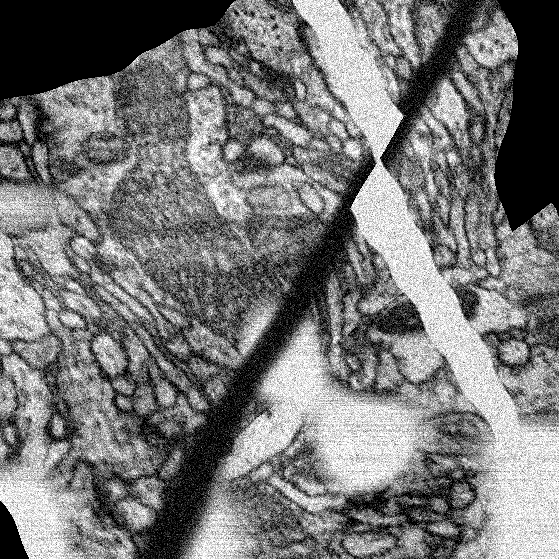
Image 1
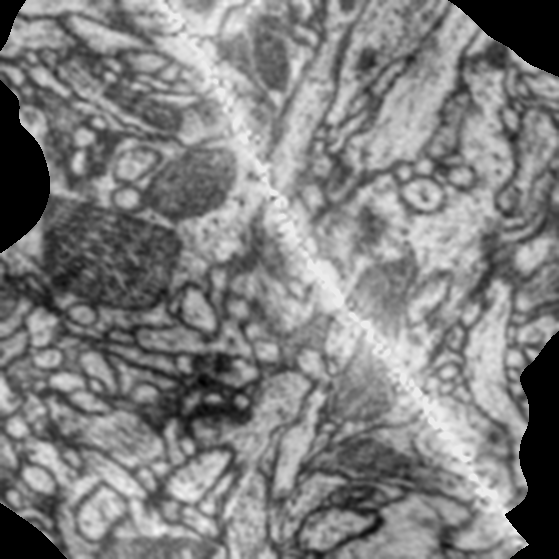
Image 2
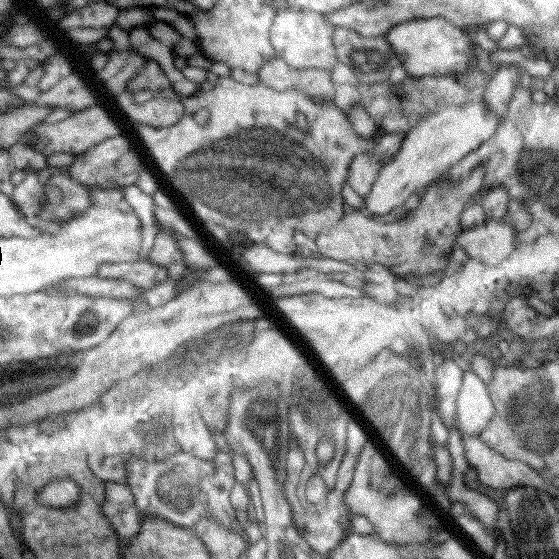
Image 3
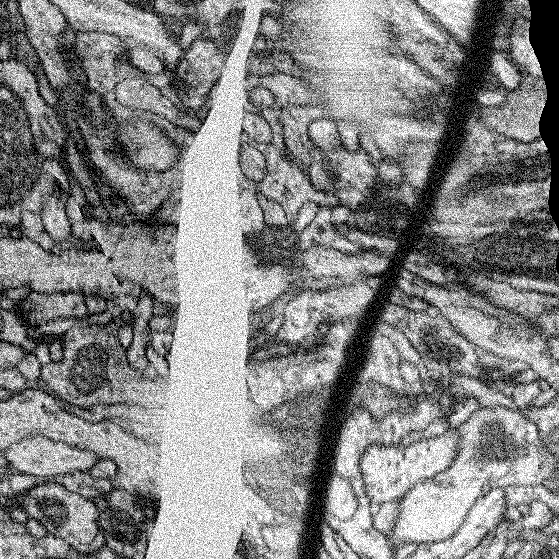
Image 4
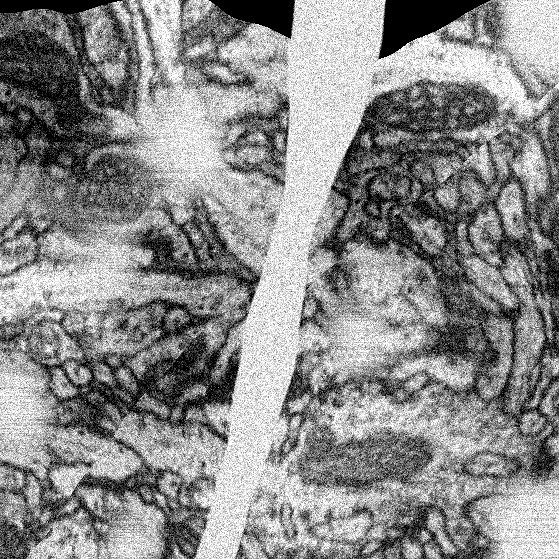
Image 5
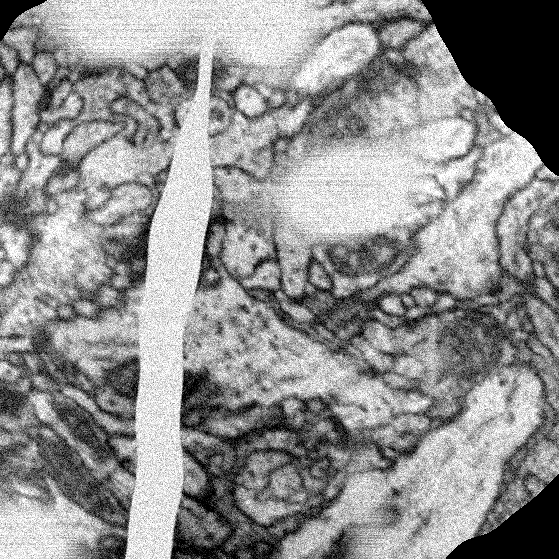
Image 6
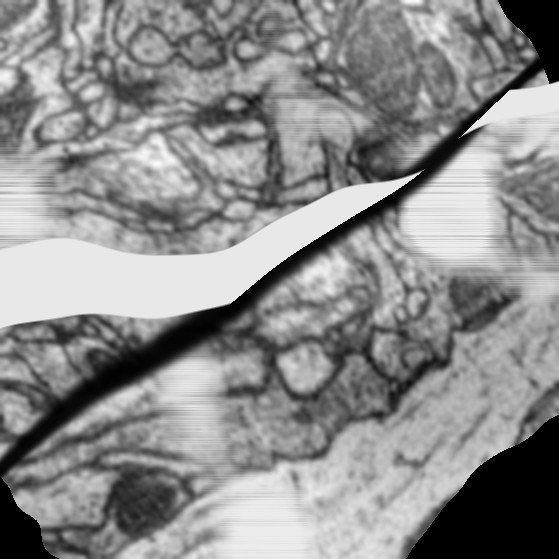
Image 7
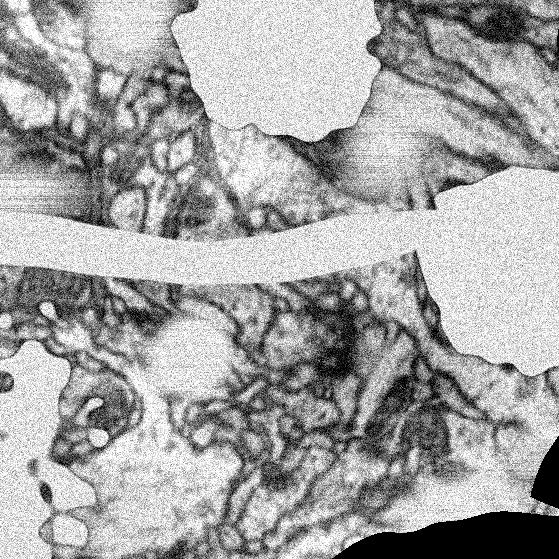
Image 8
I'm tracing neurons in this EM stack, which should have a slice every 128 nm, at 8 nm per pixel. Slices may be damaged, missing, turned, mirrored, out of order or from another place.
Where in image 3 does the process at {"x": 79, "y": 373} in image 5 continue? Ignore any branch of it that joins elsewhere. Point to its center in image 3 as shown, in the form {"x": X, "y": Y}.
{"x": 471, "y": 217}

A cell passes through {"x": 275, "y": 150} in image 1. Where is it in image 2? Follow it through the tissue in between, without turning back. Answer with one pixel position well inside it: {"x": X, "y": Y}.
{"x": 82, "y": 137}

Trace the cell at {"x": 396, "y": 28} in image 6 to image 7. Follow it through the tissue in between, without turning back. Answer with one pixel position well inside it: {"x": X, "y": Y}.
{"x": 404, "y": 63}

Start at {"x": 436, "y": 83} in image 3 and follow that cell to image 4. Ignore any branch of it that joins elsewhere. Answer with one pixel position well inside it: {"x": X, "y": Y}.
{"x": 82, "y": 484}

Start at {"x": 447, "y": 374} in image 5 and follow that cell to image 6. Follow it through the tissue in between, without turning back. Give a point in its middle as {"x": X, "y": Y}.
{"x": 86, "y": 309}

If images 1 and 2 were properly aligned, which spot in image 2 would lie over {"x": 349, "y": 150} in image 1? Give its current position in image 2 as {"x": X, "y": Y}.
{"x": 183, "y": 84}

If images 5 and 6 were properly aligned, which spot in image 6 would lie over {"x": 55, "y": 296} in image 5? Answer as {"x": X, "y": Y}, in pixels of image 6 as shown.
{"x": 441, "y": 225}

